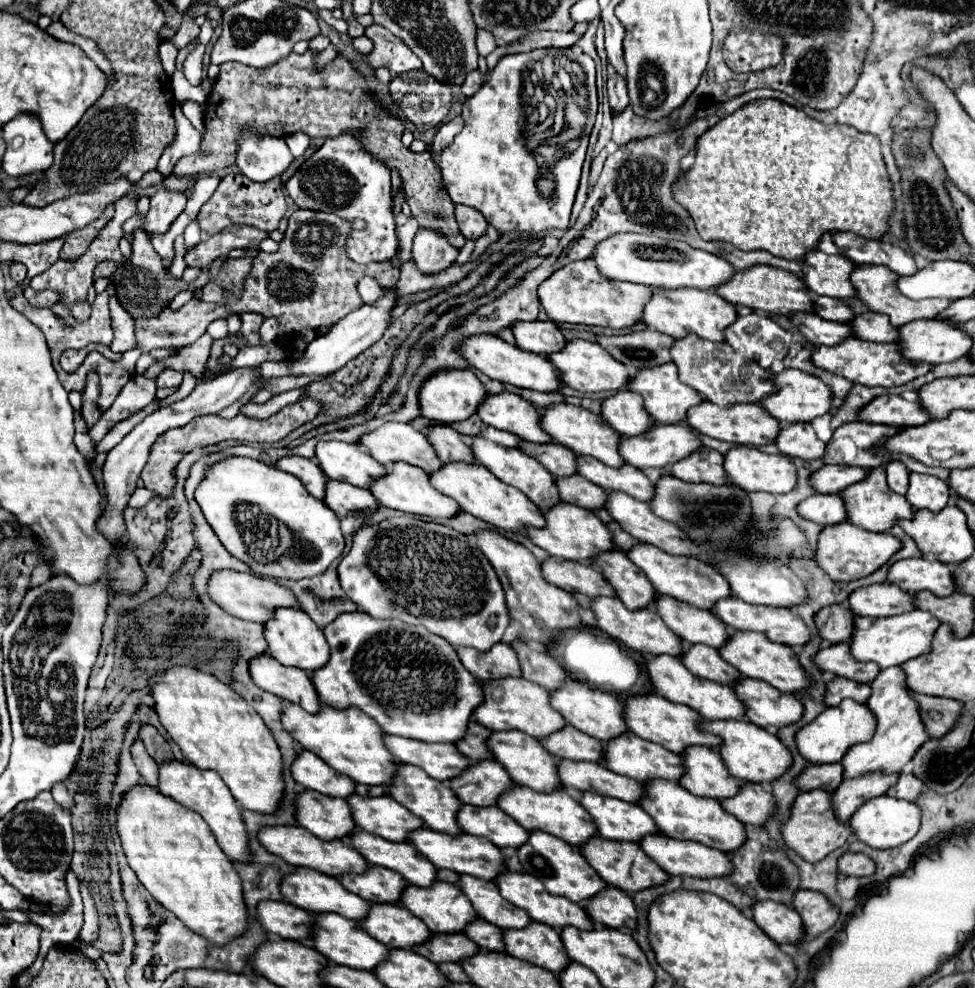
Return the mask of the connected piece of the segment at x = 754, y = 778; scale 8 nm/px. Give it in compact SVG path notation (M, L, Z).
M734 719L734 721L702 721L698 725L704 733L712 733L722 739L720 743L720 757L728 771L740 779L740 781L752 781L752 783L764 783L780 777L790 765L792 765L792 755L790 751L782 745L782 741L768 733L766 729L756 727L754 723L746 719Z

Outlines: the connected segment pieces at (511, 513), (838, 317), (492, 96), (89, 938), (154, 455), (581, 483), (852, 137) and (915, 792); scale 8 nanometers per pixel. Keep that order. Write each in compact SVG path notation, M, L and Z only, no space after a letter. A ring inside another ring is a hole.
M446 463L440 467L440 471L428 473L428 479L432 487L436 487L440 493L452 497L462 511L468 511L476 515L478 519L504 529L504 531L524 531L526 525L544 527L544 517L540 509L516 487L510 487L496 479L484 465L478 463Z
M822 297L822 305L816 303L816 309L814 309L822 319L828 319L828 321L838 321L838 323L848 323L854 313L850 311L850 307L846 307L842 301L838 299L832 299L832 297Z
M532 53L506 55L498 61L490 79L482 83L482 87L472 97L466 99L462 109L464 129L440 155L442 179L452 201L478 209L486 221L496 227L498 233L516 229L530 235L540 235L546 229L566 229L586 155L584 137L574 153L566 155L554 165L554 195L544 197L538 191L536 179L540 177L540 171L536 171L536 161L526 149L526 141L520 139L522 71L528 61L532 61ZM564 207L570 207L570 211Z
M82 885L80 891L82 891L82 899L84 899L84 927L82 927L78 939L84 943L92 943L98 935L98 913L94 909L92 897L88 895L88 889Z
M300 399L292 405L286 405L284 409L280 409L278 413L274 413L268 419L256 419L256 417L248 417L244 413L238 413L234 419L224 419L220 415L202 415L200 419L192 419L192 423L186 423L184 427L166 431L164 435L160 435L160 439L156 439L156 443L152 445L148 463L142 471L142 481L144 487L154 491L156 495L170 495L172 487L176 483L174 479L174 467L178 465L178 461L182 459L184 453L192 451L194 447L204 447L204 445L212 445L212 443L220 443L220 441L258 441L258 443L274 443L280 441L282 437L286 437L290 431L294 431L296 427L304 425L306 421L312 421L318 413L320 405L312 399Z
M574 473L570 477L558 477L556 481L560 501L574 503L584 509L602 509L606 501L606 491L586 477Z
M758 99L758 101L746 103L740 111L726 115L714 127L710 127L706 133L702 133L696 143L696 161L690 169L682 171L682 175L676 179L676 183L672 183L672 195L692 215L700 237L704 237L706 241L728 241L742 251L764 249L764 251L770 251L772 255L784 257L784 259L804 259L804 253L808 253L810 249L816 249L818 239L826 231L852 231L860 237L880 239L880 235L886 231L886 223L888 223L890 211L894 207L890 179L888 179L888 173L886 173L886 167L882 161L882 153L880 153L880 141L874 135L860 133L848 125L826 127L824 123L808 117L802 109L796 109L796 107L782 103L778 99Z
M900 773L896 785L892 785L888 789L888 795L914 801L920 795L920 791L922 791L922 783L912 773Z

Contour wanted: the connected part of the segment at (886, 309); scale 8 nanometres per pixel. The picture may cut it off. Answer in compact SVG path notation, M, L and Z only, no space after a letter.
M856 265L854 271L850 273L850 281L852 281L852 287L856 291L854 297L860 299L870 311L888 315L890 323L894 327L900 327L904 323L910 323L916 319L932 319L942 309L946 309L950 305L950 299L922 299L922 301L908 299L896 289L896 279L898 279L898 275L882 265Z

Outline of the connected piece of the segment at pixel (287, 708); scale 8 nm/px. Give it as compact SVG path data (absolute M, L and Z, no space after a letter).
M282 699L282 703L284 703L284 715L280 715L280 721L284 723L284 729L296 739L296 743L300 747L316 753L334 771L340 771L342 775L348 775L356 783L364 783L364 785L388 785L390 783L390 779L394 775L396 759L384 747L384 743L382 743L382 729L378 727L378 723L374 723L374 719L370 719L368 715L364 715L356 707L336 709L336 707L330 707L330 705L320 705L320 711L316 715L312 715L308 711L304 711L300 705L288 703L286 699Z

